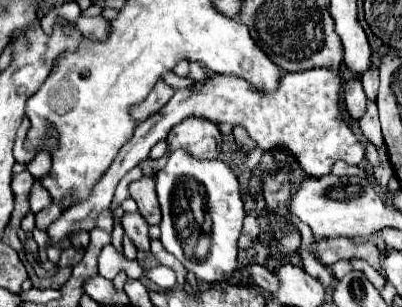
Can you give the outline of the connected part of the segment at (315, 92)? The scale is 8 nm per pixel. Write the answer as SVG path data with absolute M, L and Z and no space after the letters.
M315 67L311 71L301 71L301 73L285 73L277 91L273 93L265 93L265 91L257 91L255 87L251 87L245 79L241 77L233 77L233 75L211 75L209 79L197 83L193 89L183 89L183 91L175 91L175 95L171 97L171 101L157 111L157 115L151 115L149 119L145 119L145 123L139 123L135 129L135 135L121 147L119 155L115 157L115 161L111 163L109 171L101 177L101 181L93 187L93 193L87 201L77 203L75 207L63 211L63 215L49 225L47 235L49 235L49 245L47 245L47 259L51 263L57 263L61 259L61 241L67 239L69 235L77 233L77 231L93 231L95 229L95 221L97 215L107 209L111 205L113 193L117 183L121 181L121 177L131 171L135 165L139 165L143 159L149 157L151 147L157 141L163 141L167 137L167 133L171 131L173 125L181 123L187 117L201 117L213 123L231 123L231 125L243 125L249 131L249 137L253 137L257 141L257 147L271 151L271 149L289 149L289 153L297 159L297 163L301 165L301 171L305 171L305 175L311 177L321 177L331 173L331 167L337 161L345 161L349 165L359 165L365 157L365 147L359 143L359 139L353 135L353 131L349 129L347 121L343 121L341 111L339 111L339 93L341 93L341 85L343 85L343 69L327 69L327 67Z

